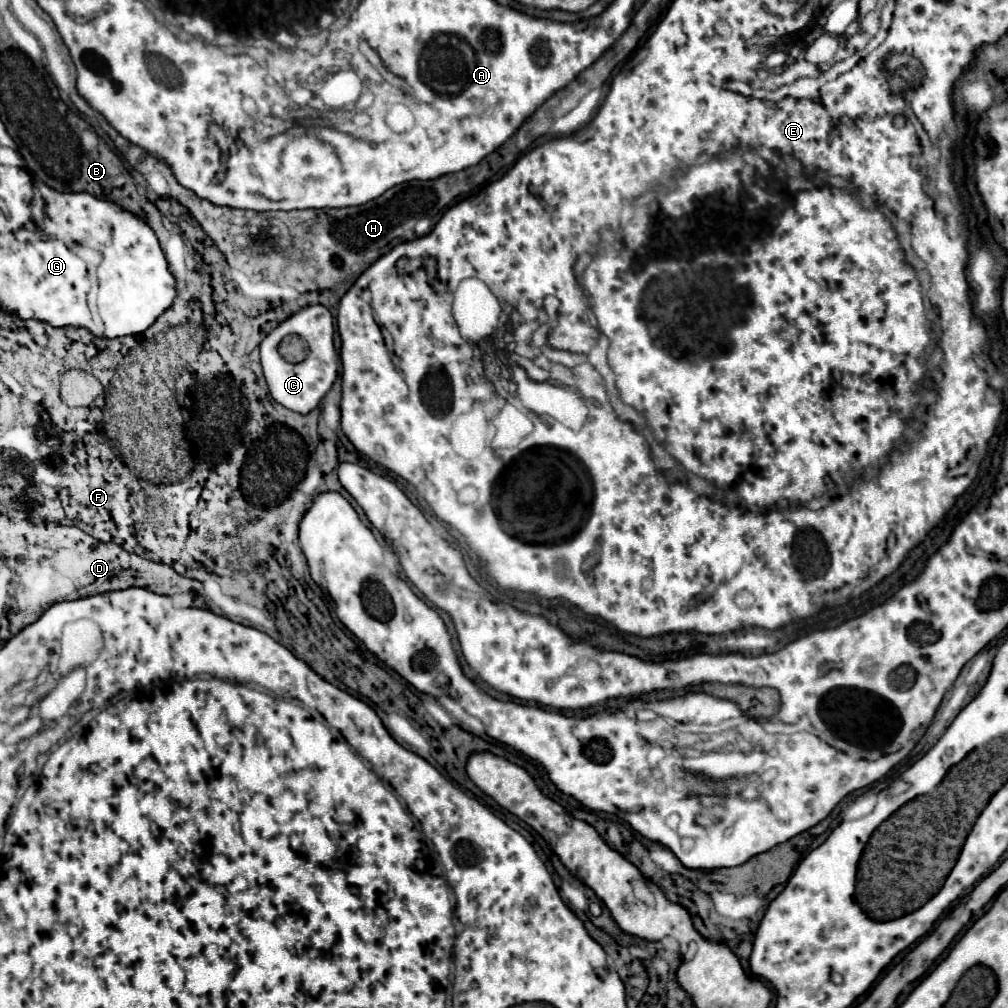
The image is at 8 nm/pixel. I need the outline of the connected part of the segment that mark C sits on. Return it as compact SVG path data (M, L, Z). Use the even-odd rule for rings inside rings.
M309 305L305 309L301 309L299 313L291 315L289 319L285 319L279 327L275 327L261 343L261 365L263 365L263 374L266 379L269 393L275 401L279 401L283 407L307 415L313 409L317 409L317 405L321 403L321 399L325 397L325 393L329 391L333 385L333 381L337 379L337 351L335 351L335 343L333 336L333 316L323 305ZM285 335L299 335L301 339L307 341L309 345L309 355L305 361L301 363L285 363L277 351L281 339Z

